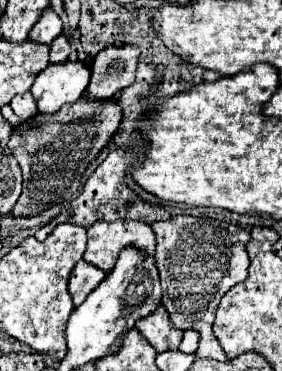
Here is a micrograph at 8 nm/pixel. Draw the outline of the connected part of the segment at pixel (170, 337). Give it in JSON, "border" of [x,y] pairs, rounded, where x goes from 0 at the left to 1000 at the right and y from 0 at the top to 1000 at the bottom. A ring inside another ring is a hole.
{"border":[[[567,825],[546,846],[532,846],[532,857],[489,863],[482,889],[532,922],[532,933],[560,954],[589,943],[631,943],[645,900],[652,900],[603,868],[582,825]]]}

